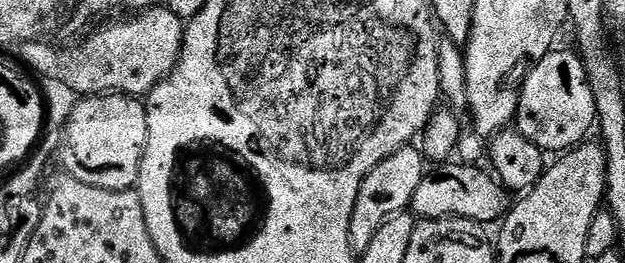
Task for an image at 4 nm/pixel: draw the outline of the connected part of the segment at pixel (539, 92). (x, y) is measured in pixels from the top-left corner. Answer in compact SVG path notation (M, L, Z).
M554 50L532 65L533 68L519 84L516 131L546 154L564 154L586 143L589 131L597 124L595 94L589 85L585 61L576 51Z

